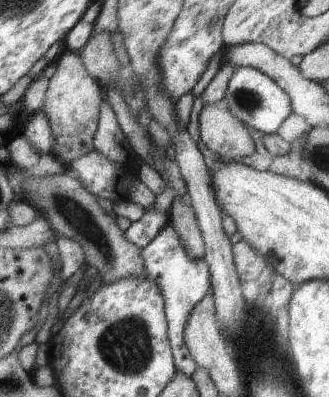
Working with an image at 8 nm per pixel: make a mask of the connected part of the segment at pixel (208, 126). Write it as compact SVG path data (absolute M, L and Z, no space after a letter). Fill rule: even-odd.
M223 99L203 107L199 133L201 143L225 161L248 161L256 151L250 128L233 115Z

